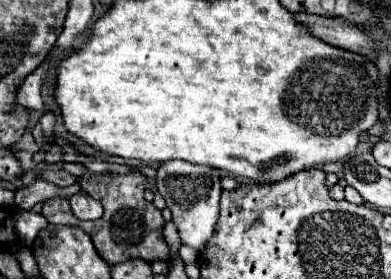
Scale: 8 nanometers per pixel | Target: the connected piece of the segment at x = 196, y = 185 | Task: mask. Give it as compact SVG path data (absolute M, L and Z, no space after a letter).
M168 160L160 164L156 172L158 180L158 190L166 200L166 206L172 212L172 222L178 228L178 234L182 238L182 244L192 246L194 250L202 250L206 246L206 240L212 236L216 220L218 220L218 210L220 210L220 170L212 166L200 166L200 164L190 164L182 160Z

